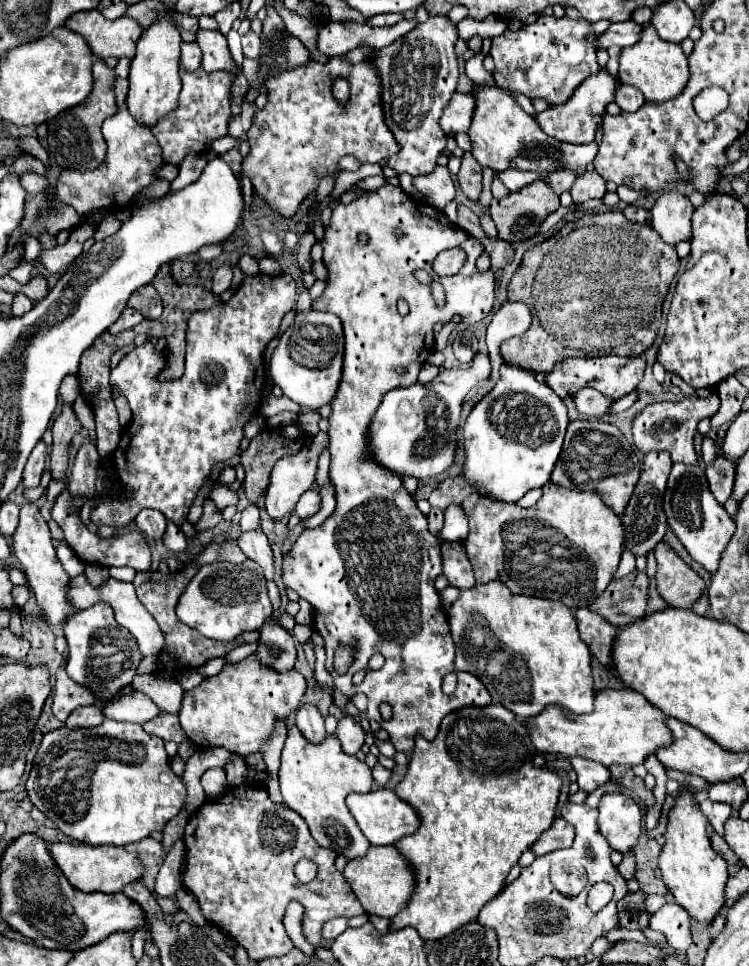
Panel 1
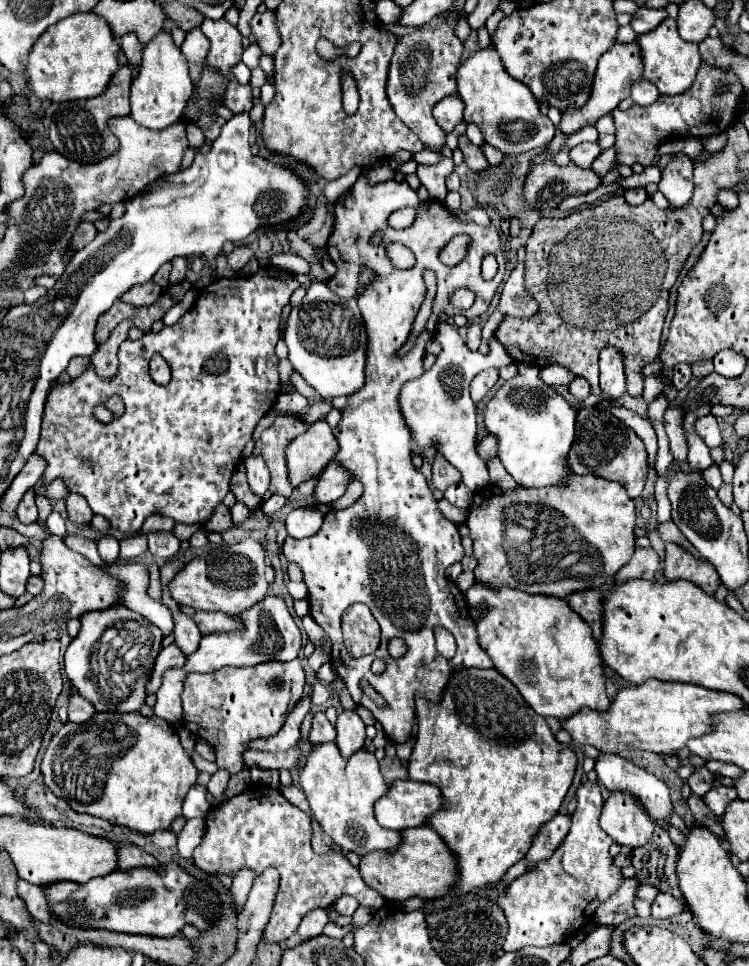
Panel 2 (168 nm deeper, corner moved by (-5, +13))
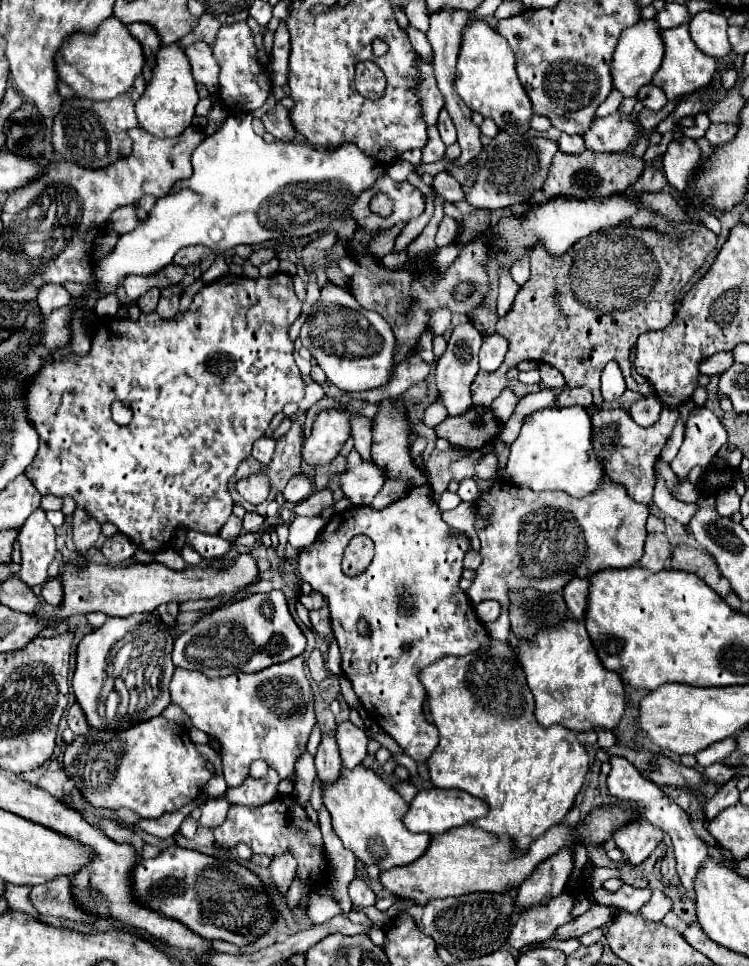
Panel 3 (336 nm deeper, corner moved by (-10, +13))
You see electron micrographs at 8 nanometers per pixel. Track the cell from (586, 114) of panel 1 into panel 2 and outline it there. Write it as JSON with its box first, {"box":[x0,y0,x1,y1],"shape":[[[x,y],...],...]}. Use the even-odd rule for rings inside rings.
{"box":[559,42,643,134],"shape":[[[637,42],[615,44],[611,50],[607,50],[599,58],[599,66],[597,66],[597,74],[595,74],[593,90],[591,90],[591,100],[583,108],[579,108],[575,112],[567,112],[561,118],[559,130],[563,134],[573,134],[575,130],[579,130],[585,124],[595,124],[601,116],[615,110],[621,100],[629,98],[631,96],[631,84],[641,80],[641,78],[643,78],[643,60],[641,60],[641,52],[639,52],[639,44]]]}

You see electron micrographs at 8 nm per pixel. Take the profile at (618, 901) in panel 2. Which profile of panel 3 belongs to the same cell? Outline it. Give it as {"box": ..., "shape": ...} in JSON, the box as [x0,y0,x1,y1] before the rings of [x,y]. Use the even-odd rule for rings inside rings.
{"box":[554,906,620,940],"shape":[[[592,906],[586,914],[578,916],[574,922],[562,926],[554,938],[558,940],[566,940],[566,938],[572,938],[572,936],[582,936],[584,932],[588,930],[594,930],[594,928],[602,928],[604,924],[612,922],[616,918],[620,908],[616,906]]]}

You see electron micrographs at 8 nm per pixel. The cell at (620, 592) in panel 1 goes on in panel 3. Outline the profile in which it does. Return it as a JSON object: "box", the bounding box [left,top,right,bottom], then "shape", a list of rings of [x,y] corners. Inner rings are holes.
{"box":[640,534,670,572],"shape":[[[648,534],[644,556],[640,560],[640,568],[646,568],[650,572],[660,572],[666,568],[670,560],[670,544],[666,534]]]}

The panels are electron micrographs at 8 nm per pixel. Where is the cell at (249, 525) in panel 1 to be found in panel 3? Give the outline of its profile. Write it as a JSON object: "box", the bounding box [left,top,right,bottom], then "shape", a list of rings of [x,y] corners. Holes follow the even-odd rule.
{"box":[252,438,274,464],"shape":[[[260,438],[254,442],[254,448],[252,448],[252,456],[260,462],[260,464],[268,464],[272,460],[272,454],[274,454],[274,438]]]}

